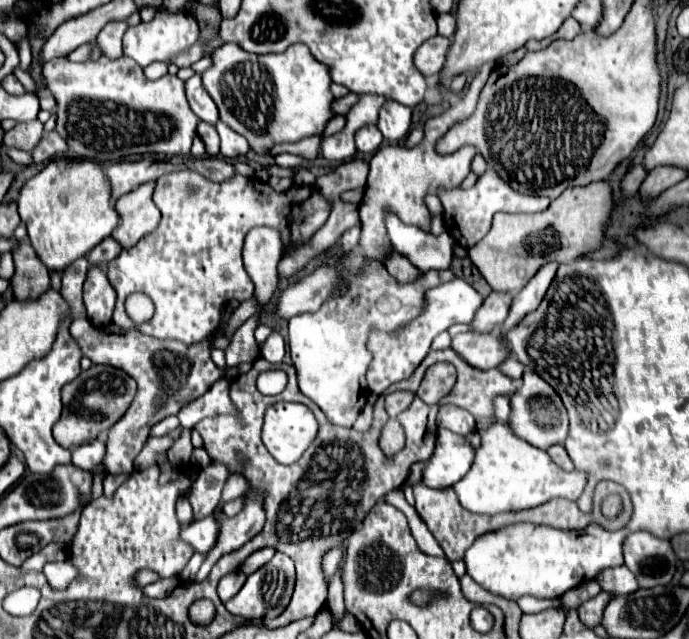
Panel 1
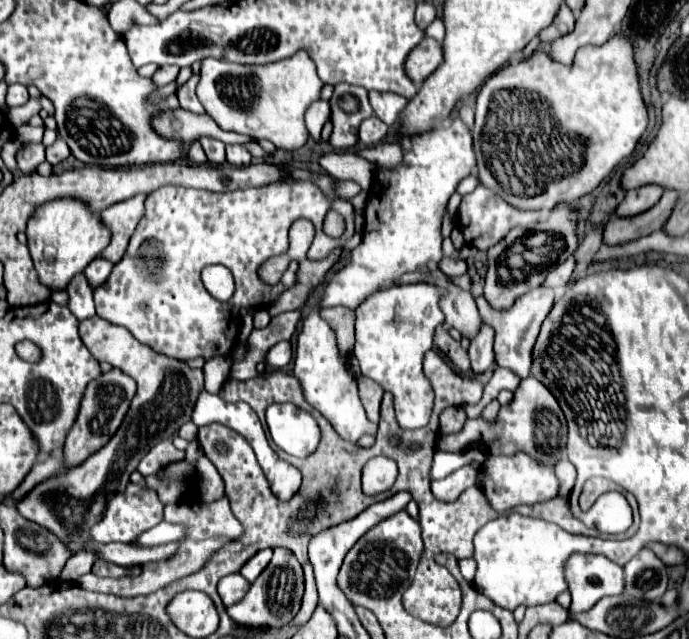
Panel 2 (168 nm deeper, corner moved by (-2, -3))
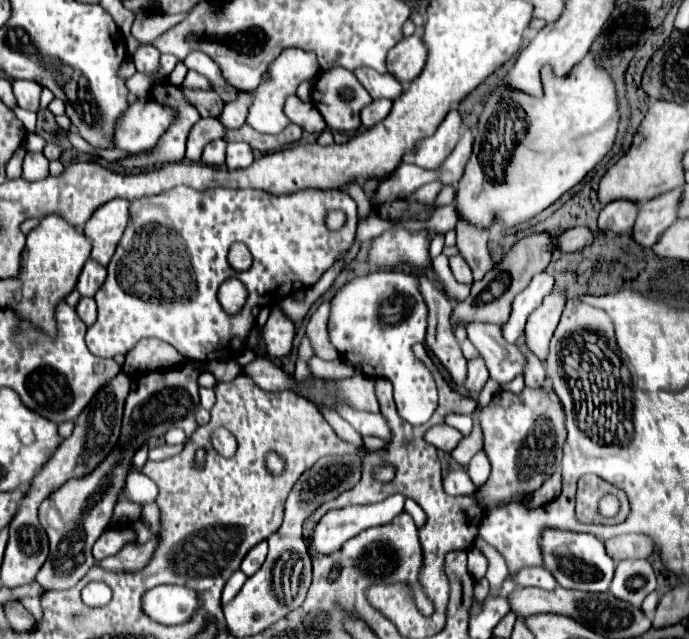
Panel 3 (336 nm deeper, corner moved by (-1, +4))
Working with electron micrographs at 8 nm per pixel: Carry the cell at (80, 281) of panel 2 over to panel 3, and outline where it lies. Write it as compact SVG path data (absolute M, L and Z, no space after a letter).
M81 296L81 300L79 300L79 304L77 304L75 310L77 310L79 318L81 318L87 326L91 326L91 324L97 320L97 306L95 306L95 300L93 300L93 298Z

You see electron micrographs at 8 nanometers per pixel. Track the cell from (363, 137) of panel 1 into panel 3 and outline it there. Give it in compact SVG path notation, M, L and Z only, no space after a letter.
M373 100L369 106L365 106L361 110L361 122L365 128L371 128L375 124L379 124L391 110L391 104L389 100Z

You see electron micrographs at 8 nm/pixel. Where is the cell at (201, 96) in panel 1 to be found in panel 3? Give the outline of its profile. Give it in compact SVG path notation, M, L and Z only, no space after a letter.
M181 86L181 92L185 94L187 102L193 104L203 118L219 118L219 114L223 112L225 104L213 90L197 90L197 88Z

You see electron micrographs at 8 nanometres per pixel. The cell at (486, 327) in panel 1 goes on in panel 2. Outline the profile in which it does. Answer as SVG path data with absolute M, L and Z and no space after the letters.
M484 323L484 327L478 333L478 337L470 343L470 349L468 349L474 375L484 373L492 365L492 361L494 361L492 343L494 343L494 329Z

